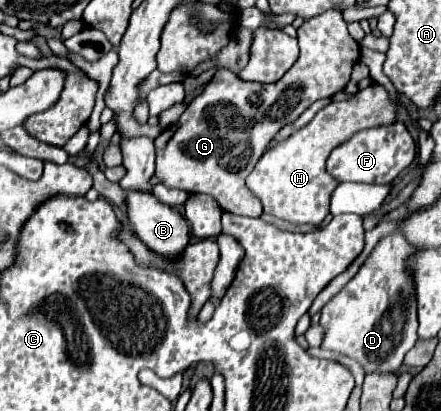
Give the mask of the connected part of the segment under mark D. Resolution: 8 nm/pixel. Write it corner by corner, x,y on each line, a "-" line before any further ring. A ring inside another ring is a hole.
397,232
393,236
381,238
381,242
375,246
371,256
365,260
365,264
359,268
355,278
335,296
323,310
319,324
323,326
323,342
321,348
333,350
345,356
351,356
357,360
365,374
369,372
399,372
405,354
415,346
417,342
417,304
415,304
415,290
413,282
407,274
407,256
413,254
415,248
405,242
405,238

